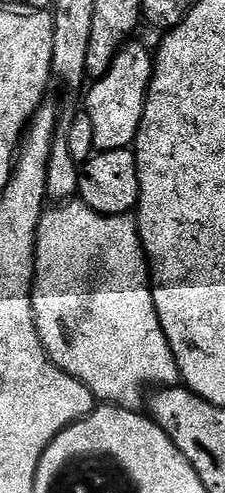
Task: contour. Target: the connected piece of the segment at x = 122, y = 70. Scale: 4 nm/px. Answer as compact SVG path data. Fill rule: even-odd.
M130 41L121 48L115 57L111 69L102 79L96 80L88 88L89 108L87 114L91 119L94 134L94 152L114 151L115 149L129 149L136 144L137 134L143 121L143 113L149 96L149 86L153 80L153 61L155 58L152 50L148 51L138 41Z

